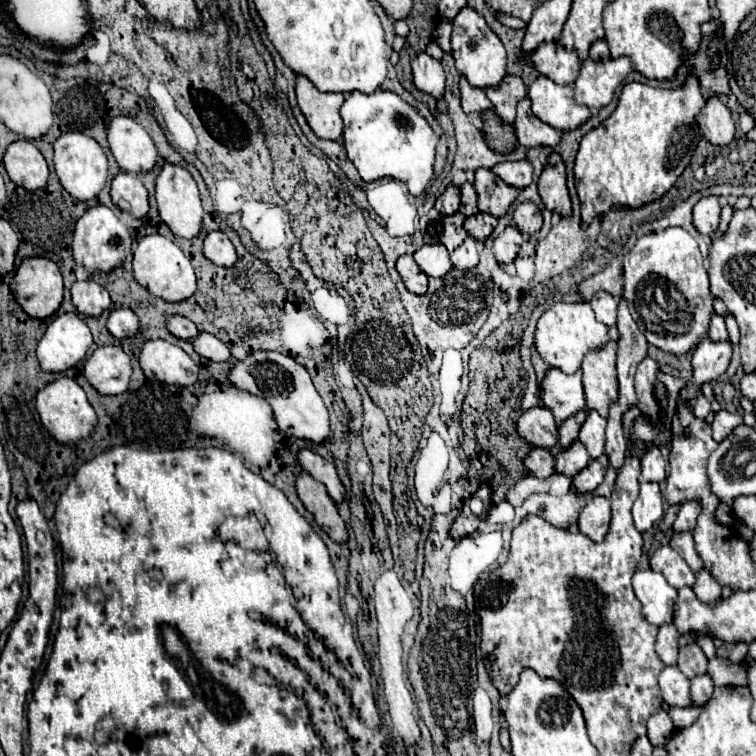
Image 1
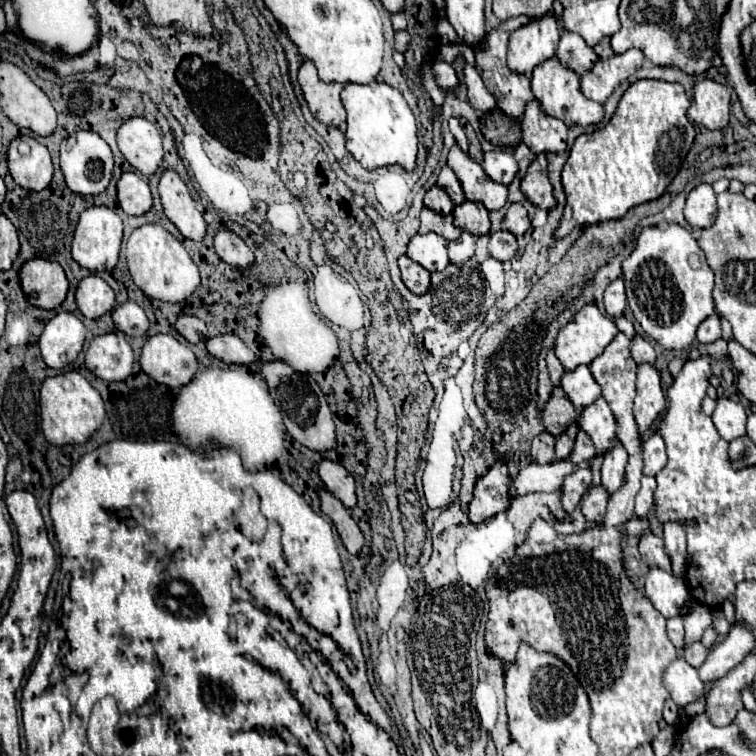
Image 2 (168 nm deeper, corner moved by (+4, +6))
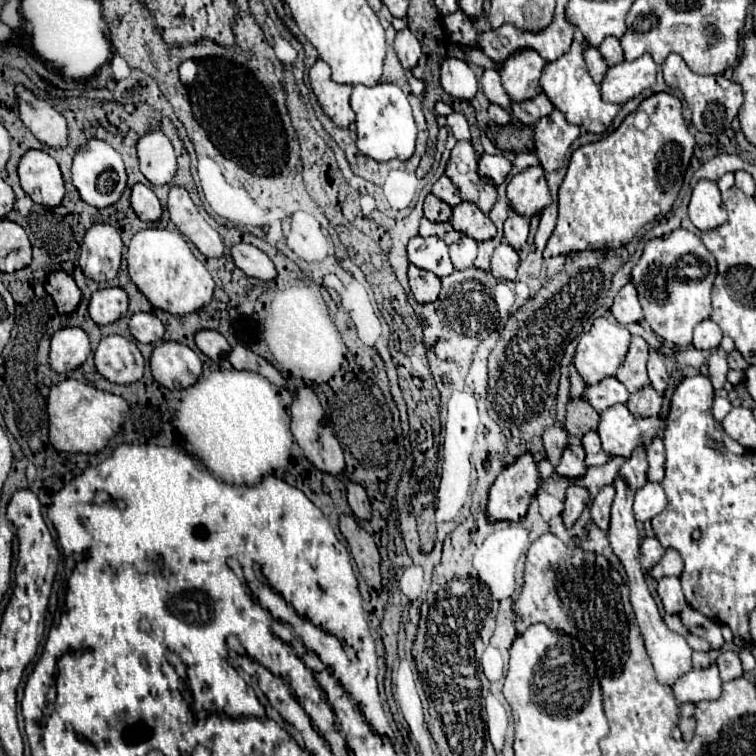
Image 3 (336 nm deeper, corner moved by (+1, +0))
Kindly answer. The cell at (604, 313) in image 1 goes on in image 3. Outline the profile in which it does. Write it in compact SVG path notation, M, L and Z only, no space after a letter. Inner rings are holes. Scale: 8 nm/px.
M631 282L619 290L619 294L611 306L611 314L615 316L615 320L619 324L631 324L631 322L643 320L643 308L641 308L639 296L637 296L637 290Z

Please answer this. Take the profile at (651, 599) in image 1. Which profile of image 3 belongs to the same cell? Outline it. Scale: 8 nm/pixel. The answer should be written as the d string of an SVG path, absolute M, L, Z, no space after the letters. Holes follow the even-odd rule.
M675 576L661 578L659 586L657 586L657 594L661 596L661 602L663 602L667 614L679 614L687 604L681 584L679 584L679 578L675 578Z

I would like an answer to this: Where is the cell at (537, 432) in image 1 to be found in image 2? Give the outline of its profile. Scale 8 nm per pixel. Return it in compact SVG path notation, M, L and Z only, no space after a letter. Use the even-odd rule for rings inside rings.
M552 396L542 410L544 430L550 432L552 436L560 436L568 428L568 424L576 420L578 420L576 408L564 396Z

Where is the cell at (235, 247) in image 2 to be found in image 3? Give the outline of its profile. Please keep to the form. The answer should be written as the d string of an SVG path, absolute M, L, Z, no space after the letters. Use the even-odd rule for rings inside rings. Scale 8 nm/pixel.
M235 244L231 248L231 256L233 256L235 264L247 276L253 276L259 280L273 280L277 276L277 270L275 270L275 264L271 262L271 258L251 244Z

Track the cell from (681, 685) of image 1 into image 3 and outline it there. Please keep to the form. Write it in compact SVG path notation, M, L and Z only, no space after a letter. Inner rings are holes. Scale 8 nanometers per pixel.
M711 664L705 670L691 670L685 676L681 676L673 688L677 702L693 702L697 704L699 700L715 700L721 696L721 684L723 680L719 678L719 668Z

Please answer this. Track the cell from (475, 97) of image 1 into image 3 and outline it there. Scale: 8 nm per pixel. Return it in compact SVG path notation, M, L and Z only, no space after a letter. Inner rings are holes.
M491 104L491 108L489 108L489 118L491 118L495 124L499 124L499 126L511 124L511 116L509 116L501 106L497 106L497 104Z

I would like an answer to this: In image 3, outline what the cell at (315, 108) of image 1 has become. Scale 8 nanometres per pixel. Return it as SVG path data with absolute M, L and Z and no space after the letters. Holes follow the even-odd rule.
M317 60L315 66L309 72L311 88L323 108L323 112L339 126L353 126L355 124L355 112L349 106L351 86L349 84L337 84L331 80L331 70L327 62Z

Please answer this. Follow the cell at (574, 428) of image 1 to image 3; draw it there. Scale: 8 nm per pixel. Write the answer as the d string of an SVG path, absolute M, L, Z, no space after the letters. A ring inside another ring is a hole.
M567 446L563 452L563 458L557 466L557 474L565 478L581 478L587 472L585 466L585 450L583 446Z

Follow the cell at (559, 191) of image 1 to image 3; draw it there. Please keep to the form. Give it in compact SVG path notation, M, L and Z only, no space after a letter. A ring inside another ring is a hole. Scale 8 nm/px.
M533 166L509 180L507 202L513 212L521 216L533 216L551 202L551 194L543 174L545 170L541 166Z

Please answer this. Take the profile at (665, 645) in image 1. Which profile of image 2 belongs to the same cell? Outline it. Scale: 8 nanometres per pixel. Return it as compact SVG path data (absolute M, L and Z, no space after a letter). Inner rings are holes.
M674 616L666 624L666 632L670 642L680 650L684 646L684 626L682 626L682 616Z

